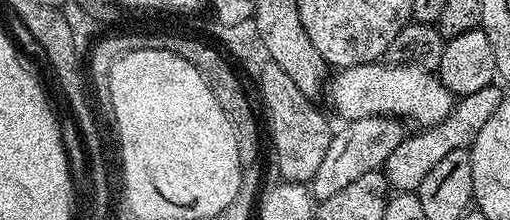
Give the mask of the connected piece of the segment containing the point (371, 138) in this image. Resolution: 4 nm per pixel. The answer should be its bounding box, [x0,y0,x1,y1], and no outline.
[311,116,407,202]

